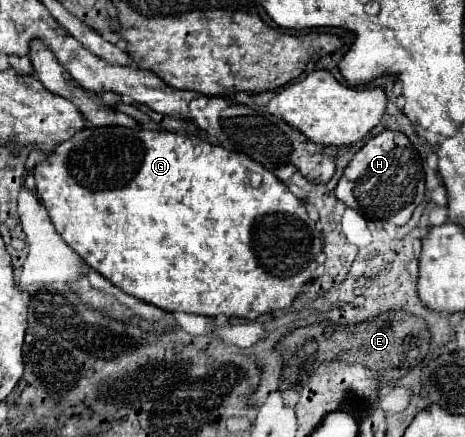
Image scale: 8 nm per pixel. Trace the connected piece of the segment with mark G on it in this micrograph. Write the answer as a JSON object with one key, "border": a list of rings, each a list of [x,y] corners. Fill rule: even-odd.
{"border":[[[86,127],[78,131],[66,143],[60,143],[42,163],[34,167],[36,191],[44,201],[44,207],[56,227],[58,235],[100,275],[104,275],[110,283],[114,283],[124,293],[152,303],[164,311],[176,313],[194,313],[194,315],[226,315],[226,317],[242,317],[254,321],[264,313],[272,313],[278,309],[288,309],[294,299],[302,293],[302,287],[308,285],[318,267],[318,257],[322,255],[322,237],[316,227],[316,221],[310,219],[306,211],[306,203],[298,199],[272,171],[264,169],[258,161],[248,157],[246,153],[228,151],[222,145],[210,143],[194,143],[188,135],[178,135],[170,131],[148,131],[148,129],[124,129],[124,127]],[[252,173],[262,175],[260,187],[250,183]]]}

